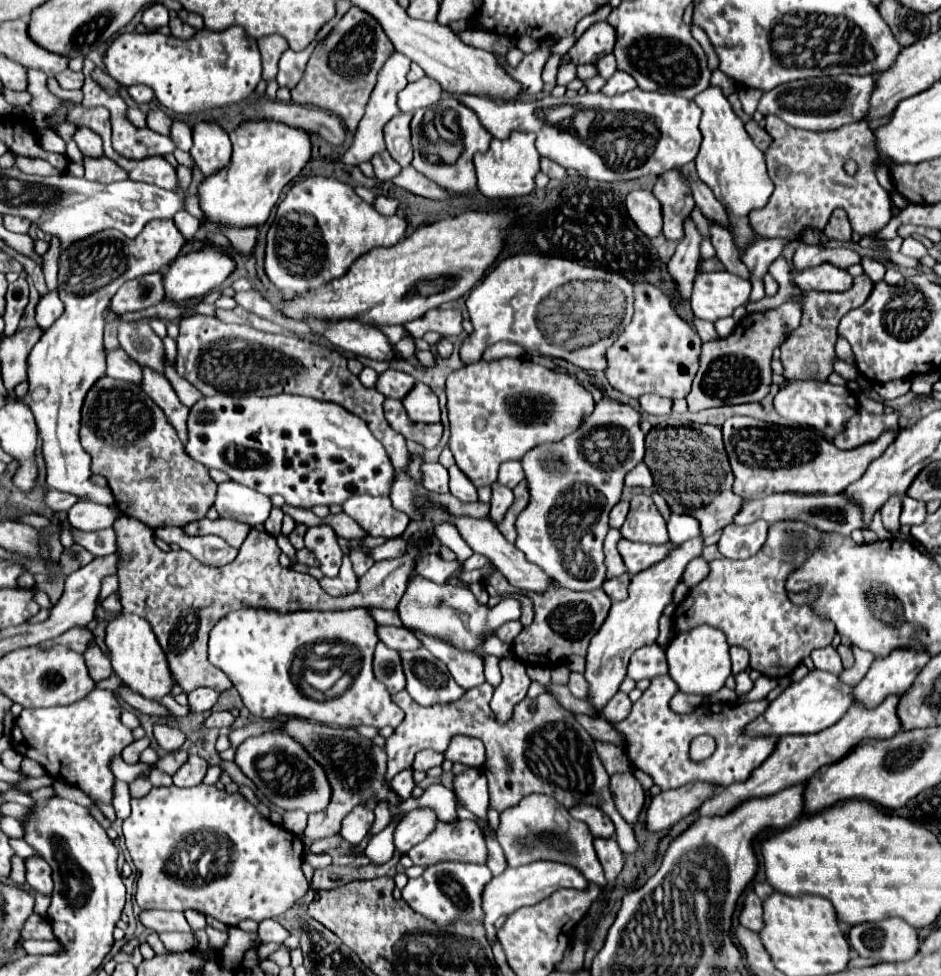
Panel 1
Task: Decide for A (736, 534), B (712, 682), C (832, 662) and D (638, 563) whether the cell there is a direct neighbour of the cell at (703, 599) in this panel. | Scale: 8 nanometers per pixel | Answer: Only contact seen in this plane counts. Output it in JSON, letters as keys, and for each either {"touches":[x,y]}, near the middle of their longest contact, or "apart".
{"A":{"touches":[754,554]},"B":{"touches":[712,627]},"C":{"touches":[818,648]},"D":"apart"}

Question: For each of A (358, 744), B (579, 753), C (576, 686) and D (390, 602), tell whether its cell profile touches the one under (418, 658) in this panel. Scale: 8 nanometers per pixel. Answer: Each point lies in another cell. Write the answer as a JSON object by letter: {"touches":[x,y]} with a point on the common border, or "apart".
{"A":"apart","B":{"touches":[433,703]},"C":"apart","D":"apart"}

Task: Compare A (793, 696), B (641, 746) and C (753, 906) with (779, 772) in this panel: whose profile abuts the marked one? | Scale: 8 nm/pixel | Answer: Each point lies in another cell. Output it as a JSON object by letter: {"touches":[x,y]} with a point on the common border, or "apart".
{"A":{"touches":[821,729]},"B":{"touches":[754,770]},"C":"apart"}

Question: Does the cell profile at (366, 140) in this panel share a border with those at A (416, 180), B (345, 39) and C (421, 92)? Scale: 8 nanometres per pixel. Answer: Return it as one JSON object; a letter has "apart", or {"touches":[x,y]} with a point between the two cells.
{"A":"apart","B":{"touches":[372,92]},"C":{"touches":[397,97]}}

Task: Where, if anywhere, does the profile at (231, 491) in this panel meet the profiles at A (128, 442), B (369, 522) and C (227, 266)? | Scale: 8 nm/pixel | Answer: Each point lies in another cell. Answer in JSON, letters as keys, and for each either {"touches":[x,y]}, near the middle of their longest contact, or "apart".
{"A":{"touches":[215,495]},"B":"apart","C":"apart"}

